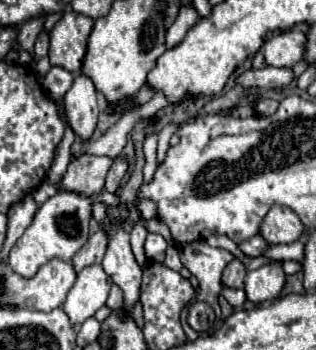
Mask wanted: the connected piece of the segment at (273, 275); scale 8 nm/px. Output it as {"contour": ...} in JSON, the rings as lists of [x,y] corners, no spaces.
{"contour":[[[276,262],[276,264],[262,266],[258,270],[248,272],[244,284],[246,284],[244,290],[246,290],[248,300],[258,304],[258,302],[278,298],[278,294],[282,292],[282,288],[286,284],[286,274],[284,274],[280,262]]]}

